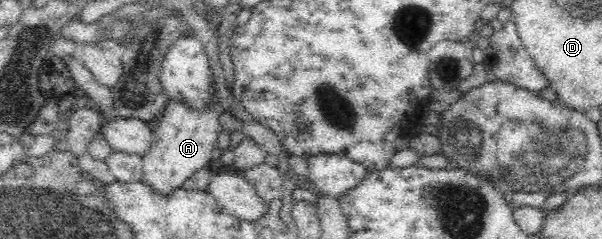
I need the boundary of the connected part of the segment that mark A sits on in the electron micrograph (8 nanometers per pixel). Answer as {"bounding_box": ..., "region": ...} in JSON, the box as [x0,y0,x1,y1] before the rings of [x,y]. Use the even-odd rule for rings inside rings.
{"bounding_box":[142,97,224,196],"region":[[[216,97],[205,110],[192,110],[181,102],[169,99],[161,116],[158,117],[157,129],[153,133],[153,142],[142,157],[144,171],[143,183],[157,193],[167,196],[174,190],[181,189],[182,183],[191,178],[197,170],[211,166],[213,148],[217,134],[221,130],[219,116],[224,112]]]}

